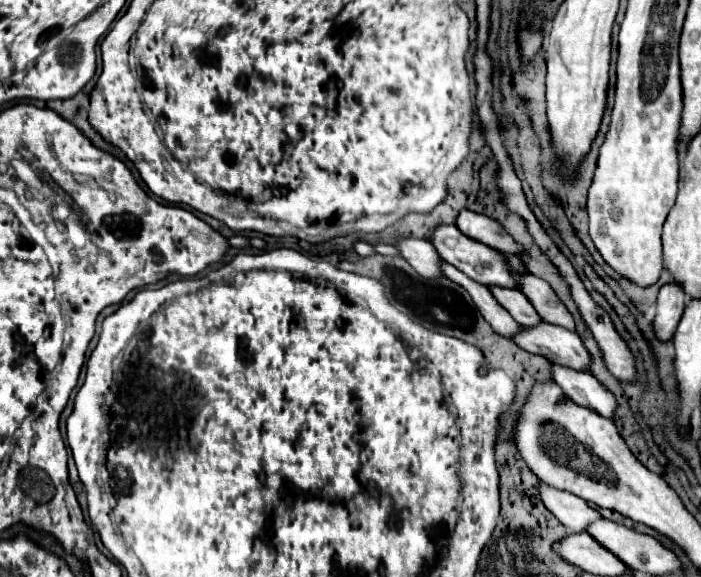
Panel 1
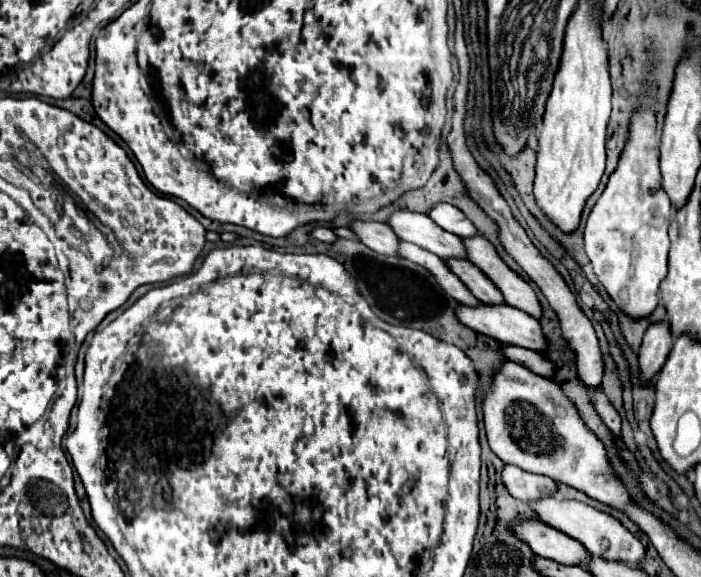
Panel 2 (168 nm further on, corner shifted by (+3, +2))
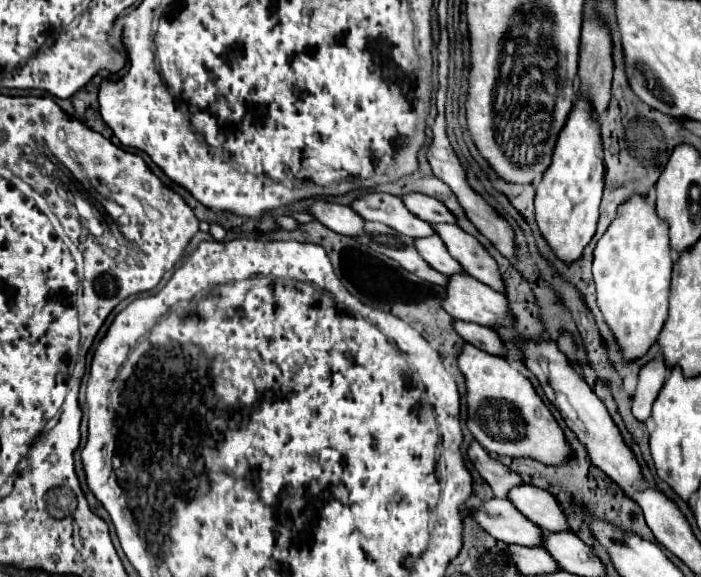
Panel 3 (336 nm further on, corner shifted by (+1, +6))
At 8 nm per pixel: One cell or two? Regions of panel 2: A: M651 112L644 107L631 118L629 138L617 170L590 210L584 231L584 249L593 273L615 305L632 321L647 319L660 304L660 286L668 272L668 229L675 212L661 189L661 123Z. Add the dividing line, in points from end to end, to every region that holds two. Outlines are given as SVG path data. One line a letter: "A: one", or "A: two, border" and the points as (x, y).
A: one

